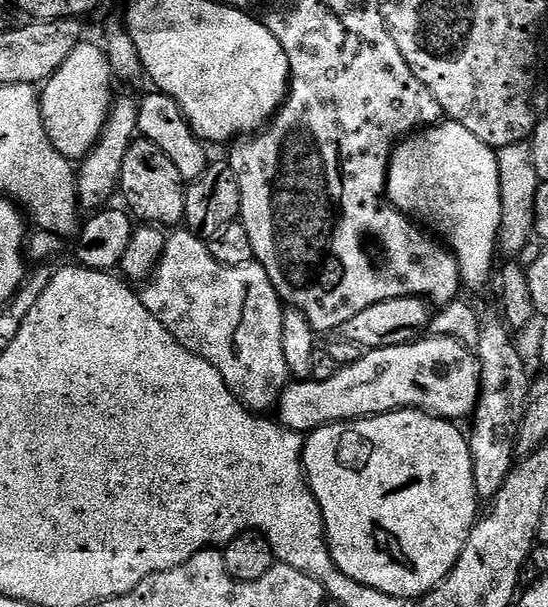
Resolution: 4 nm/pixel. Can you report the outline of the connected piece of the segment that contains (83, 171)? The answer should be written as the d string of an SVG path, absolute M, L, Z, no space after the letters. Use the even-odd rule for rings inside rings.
M116 96L98 144L78 162L75 190L79 192L80 210L98 211L112 204L111 196L114 193L116 196L119 189L121 167L125 163L125 151L129 151L131 142L136 140L139 133L139 103L140 98L138 96Z

